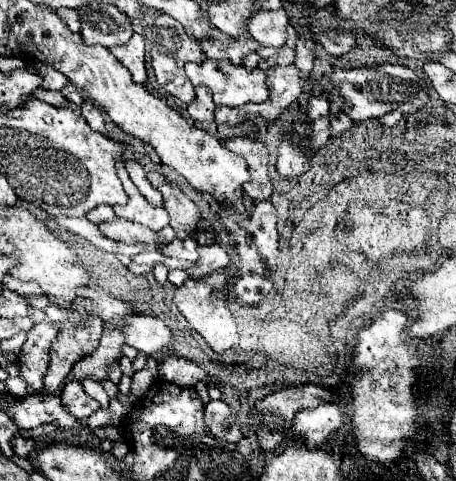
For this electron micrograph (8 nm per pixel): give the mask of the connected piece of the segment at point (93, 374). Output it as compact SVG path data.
M112 331L112 333L104 333L98 339L98 347L88 355L82 357L80 361L74 363L74 369L70 371L70 379L96 379L102 381L106 379L106 369L110 363L120 359L120 347L124 345L124 337L120 331Z

